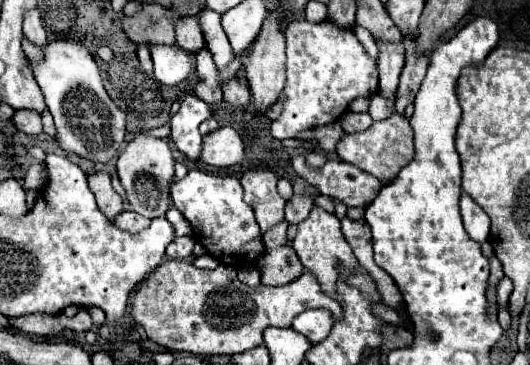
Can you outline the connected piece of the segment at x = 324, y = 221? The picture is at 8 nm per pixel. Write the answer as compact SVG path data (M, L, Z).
M314 205L312 211L310 211L310 215L308 215L302 223L298 223L298 231L296 231L296 237L294 237L294 241L292 241L292 247L294 247L296 255L298 255L298 259L302 261L302 265L304 265L308 271L312 271L312 273L316 275L316 279L318 279L320 285L322 285L322 291L324 291L326 295L330 295L332 299L338 299L338 297L336 297L336 291L334 291L334 285L336 285L336 281L338 281L340 269L356 269L356 271L360 271L360 273L354 275L354 277L350 277L350 285L360 287L360 291L364 291L364 295L366 295L370 301L376 301L376 303L374 303L374 313L378 313L378 317L382 317L382 319L386 319L386 321L388 321L388 319L402 319L396 309L390 309L390 307L386 307L384 303L378 303L378 301L380 301L380 295L378 295L378 291L376 291L376 285L374 285L374 281L370 279L370 275L358 265L358 261L356 261L352 249L350 249L350 245L346 243L346 239L344 239L344 235L342 235L340 219L338 219L334 213L328 213L328 211L324 211L322 207Z

